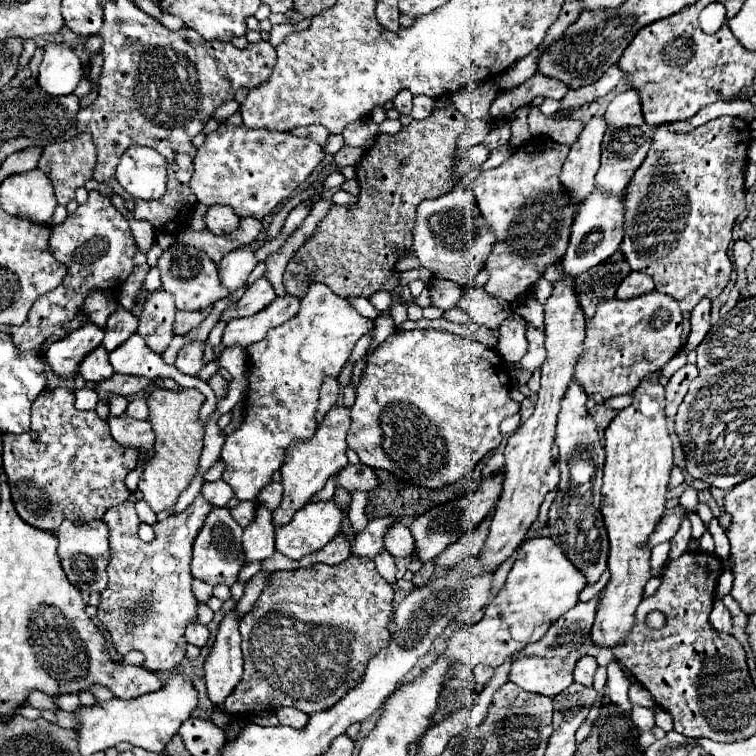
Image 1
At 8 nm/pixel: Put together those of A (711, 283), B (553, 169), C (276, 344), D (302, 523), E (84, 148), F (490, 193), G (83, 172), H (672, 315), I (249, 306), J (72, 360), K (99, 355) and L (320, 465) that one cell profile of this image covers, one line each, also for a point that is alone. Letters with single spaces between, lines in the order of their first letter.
A
B F
C
D
E G
H
I
J
K
L

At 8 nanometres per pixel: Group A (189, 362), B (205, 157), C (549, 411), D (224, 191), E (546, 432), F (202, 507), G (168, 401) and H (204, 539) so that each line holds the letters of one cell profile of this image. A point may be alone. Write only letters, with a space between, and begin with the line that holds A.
A
B D
C E
F
G
H

